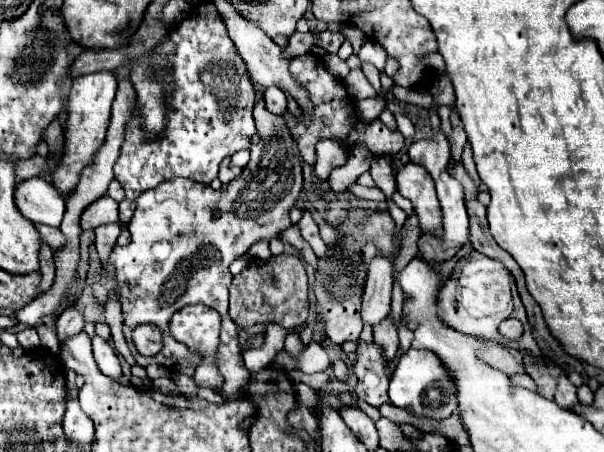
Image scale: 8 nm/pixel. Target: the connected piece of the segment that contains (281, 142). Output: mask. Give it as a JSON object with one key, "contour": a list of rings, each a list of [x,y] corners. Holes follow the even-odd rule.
{"contour":[[[255,90],[253,118],[257,124],[259,142],[251,146],[251,160],[243,174],[225,184],[221,192],[213,192],[205,184],[189,178],[173,178],[137,198],[137,208],[127,224],[131,244],[113,248],[109,262],[117,270],[119,296],[123,306],[123,332],[137,364],[161,364],[169,372],[193,376],[199,358],[183,344],[175,342],[167,332],[171,314],[185,304],[205,304],[221,312],[221,360],[227,388],[225,398],[239,398],[239,384],[247,380],[247,368],[241,360],[241,346],[237,340],[237,326],[229,318],[227,290],[231,284],[229,264],[245,254],[251,244],[259,240],[273,240],[291,226],[289,210],[295,206],[303,190],[301,160],[297,144],[283,120],[265,108],[263,98]],[[141,324],[153,324],[163,334],[163,348],[155,356],[141,356],[131,340],[131,332]]]}

